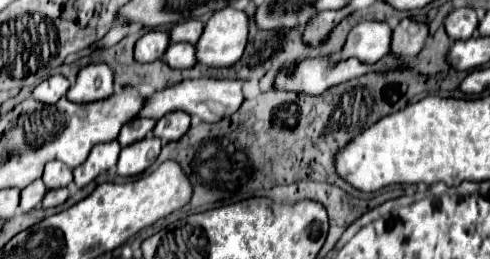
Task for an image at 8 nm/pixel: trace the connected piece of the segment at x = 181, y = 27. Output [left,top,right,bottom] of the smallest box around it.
[169,19,203,43]

